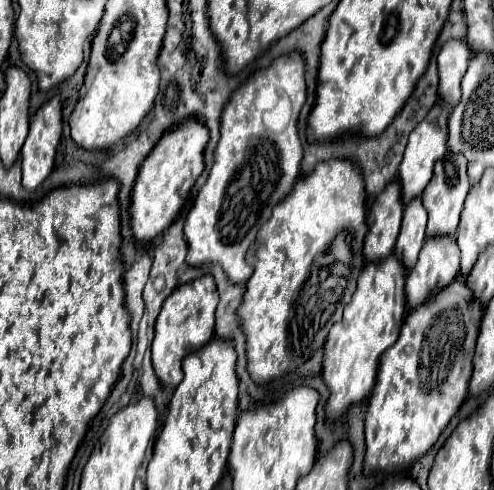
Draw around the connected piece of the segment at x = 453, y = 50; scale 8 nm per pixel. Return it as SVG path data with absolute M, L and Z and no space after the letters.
M450 40L442 46L438 54L438 72L440 72L438 94L440 100L446 100L446 104L450 104L450 110L462 98L460 82L462 76L466 74L470 58L472 58L472 50L466 40Z

